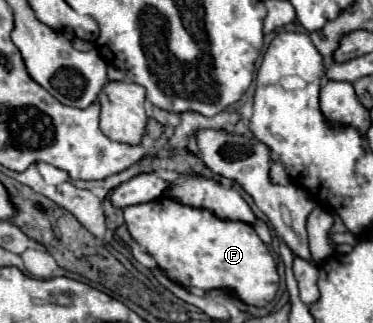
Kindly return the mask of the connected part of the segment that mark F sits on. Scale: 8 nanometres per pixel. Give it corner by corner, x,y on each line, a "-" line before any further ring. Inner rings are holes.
168,197
124,207
124,221
130,235
146,247
168,277
182,285
204,291
232,289
234,297
258,307
270,303
278,291
280,277
276,273
276,263
248,223
224,221
206,209
186,207

